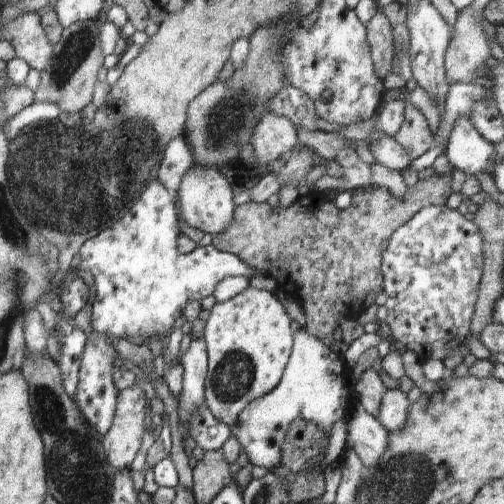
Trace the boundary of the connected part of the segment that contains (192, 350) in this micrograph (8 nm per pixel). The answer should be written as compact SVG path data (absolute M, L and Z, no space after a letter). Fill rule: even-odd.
M201 338L192 339L190 346L181 356L183 368L183 387L179 402L180 430L182 436L190 435L200 448L204 451L216 451L232 434L231 428L216 420L205 403L205 380L207 375L207 346L205 340Z

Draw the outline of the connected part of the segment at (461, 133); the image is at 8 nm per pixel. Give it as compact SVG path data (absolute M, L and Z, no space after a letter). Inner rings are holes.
M467 116L458 117L452 125L445 152L452 166L466 175L479 172L492 174L498 164L491 145L472 125Z

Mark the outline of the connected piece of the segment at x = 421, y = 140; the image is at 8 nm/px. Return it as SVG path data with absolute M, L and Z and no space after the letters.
M406 101L403 115L404 122L394 138L414 160L432 146L434 135L429 129L426 117L410 101Z

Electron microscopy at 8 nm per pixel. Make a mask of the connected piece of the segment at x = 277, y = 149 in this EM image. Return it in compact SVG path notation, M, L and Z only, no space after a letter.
M264 113L252 131L249 143L256 154L256 165L266 165L286 154L299 144L298 128L286 117Z

